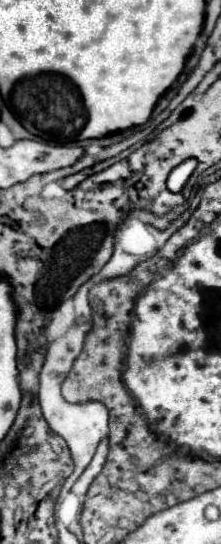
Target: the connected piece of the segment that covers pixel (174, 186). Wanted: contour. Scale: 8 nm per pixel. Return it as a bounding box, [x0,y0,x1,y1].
[168,159,196,193]

